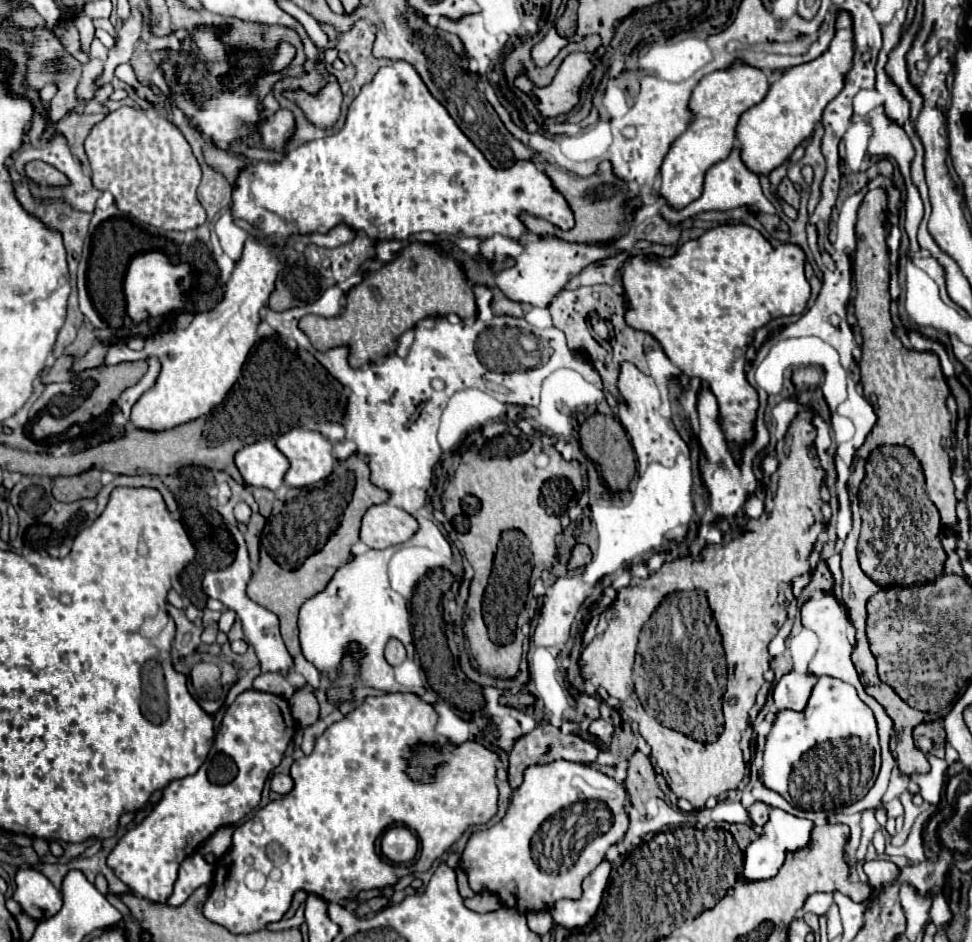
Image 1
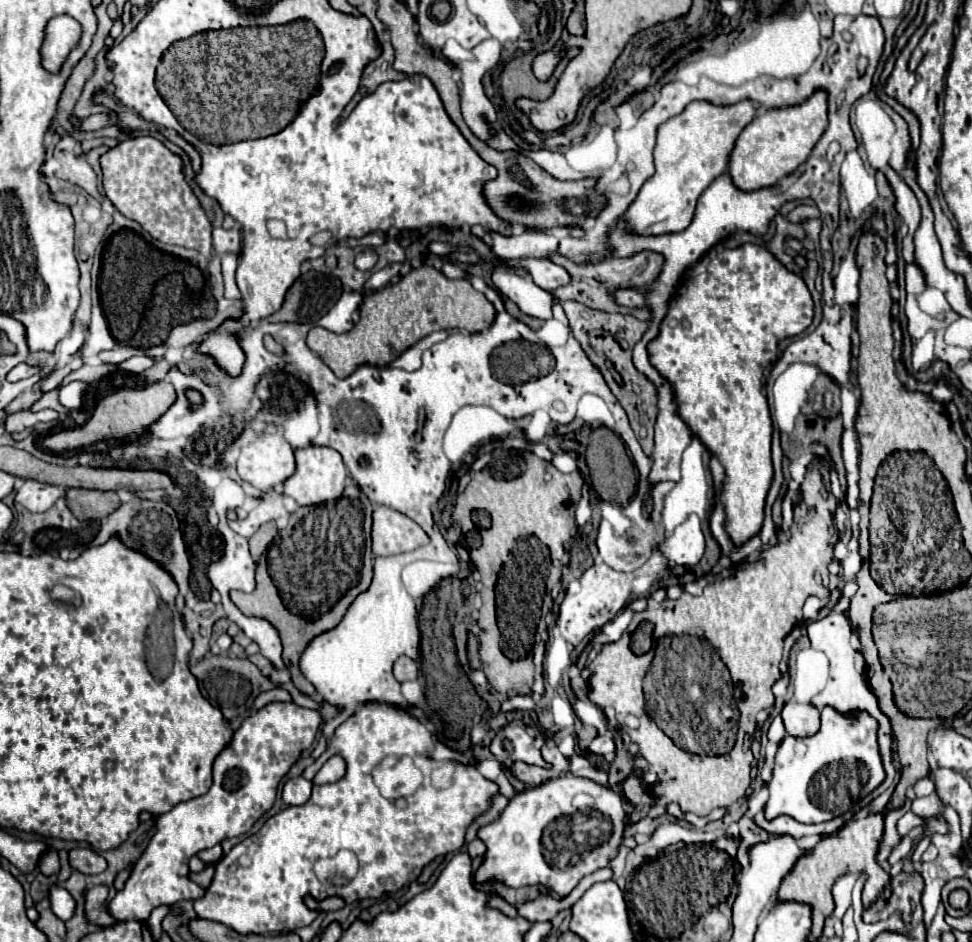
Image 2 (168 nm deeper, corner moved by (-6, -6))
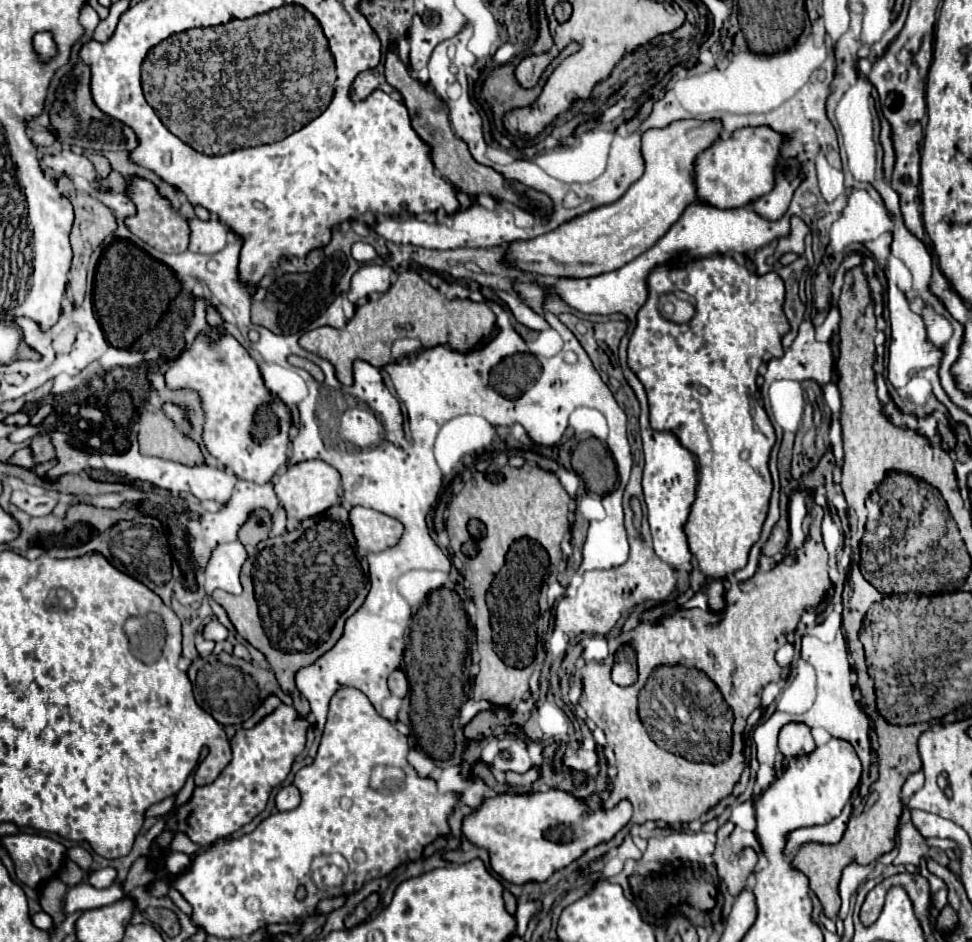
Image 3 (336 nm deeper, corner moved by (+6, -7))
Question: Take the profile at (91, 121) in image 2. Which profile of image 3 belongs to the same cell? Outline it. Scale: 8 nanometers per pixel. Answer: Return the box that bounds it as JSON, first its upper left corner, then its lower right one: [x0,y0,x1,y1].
[31,128,55,146]

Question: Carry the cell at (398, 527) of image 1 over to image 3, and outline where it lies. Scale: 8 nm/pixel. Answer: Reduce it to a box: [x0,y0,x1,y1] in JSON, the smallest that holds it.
[349,506,405,554]

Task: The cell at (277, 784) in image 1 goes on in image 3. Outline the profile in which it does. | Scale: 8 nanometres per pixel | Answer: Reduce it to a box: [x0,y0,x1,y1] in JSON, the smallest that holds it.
[275,784,301,810]

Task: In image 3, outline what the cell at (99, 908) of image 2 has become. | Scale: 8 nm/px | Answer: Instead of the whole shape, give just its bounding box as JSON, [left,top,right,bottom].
[87,868,117,888]

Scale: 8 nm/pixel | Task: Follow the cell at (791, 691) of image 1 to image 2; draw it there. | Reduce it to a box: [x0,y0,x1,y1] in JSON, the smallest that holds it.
[781,703,821,737]

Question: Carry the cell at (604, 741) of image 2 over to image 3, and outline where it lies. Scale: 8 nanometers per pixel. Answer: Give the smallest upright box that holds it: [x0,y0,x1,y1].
[563,747,598,772]

